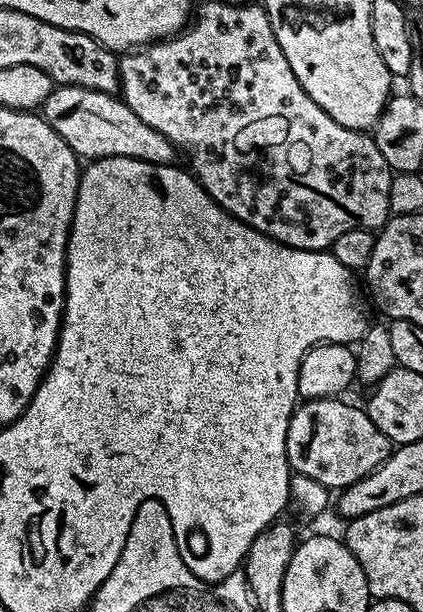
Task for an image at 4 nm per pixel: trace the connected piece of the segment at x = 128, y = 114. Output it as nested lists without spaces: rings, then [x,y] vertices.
[[[57,85],[41,104],[39,113],[81,159],[126,157],[146,161],[152,165],[171,165],[178,160],[176,157],[179,157],[179,150],[171,143],[171,139],[167,139],[167,135],[161,135],[159,131],[155,131],[155,127],[143,123],[143,119],[139,119],[139,115],[135,115],[135,111],[131,111],[131,107],[127,107],[127,103],[121,100],[120,96],[111,93],[74,85]]]

